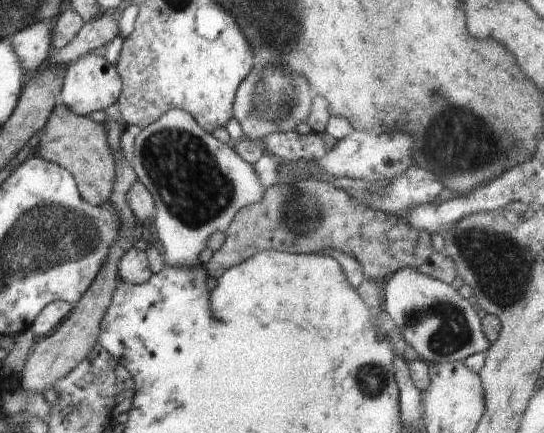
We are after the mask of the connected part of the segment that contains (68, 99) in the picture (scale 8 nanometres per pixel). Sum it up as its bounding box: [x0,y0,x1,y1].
[58,53,122,116]

